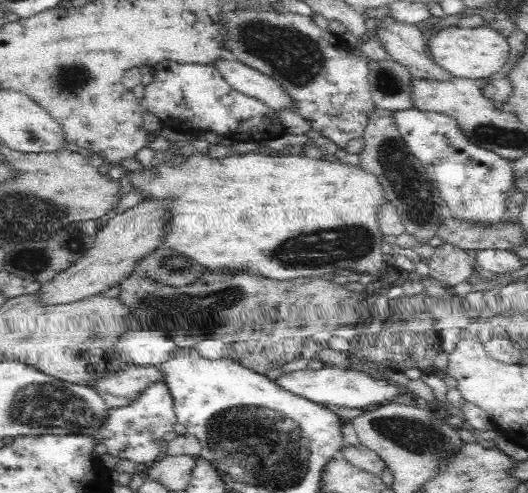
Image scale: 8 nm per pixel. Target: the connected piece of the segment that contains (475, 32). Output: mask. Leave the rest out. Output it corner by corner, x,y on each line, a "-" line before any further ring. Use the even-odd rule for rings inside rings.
446,27
438,33
427,34
428,52
432,60
446,70
452,78
482,80
501,71
509,60
510,47
507,39
490,27
474,27
474,29
460,29
460,27

